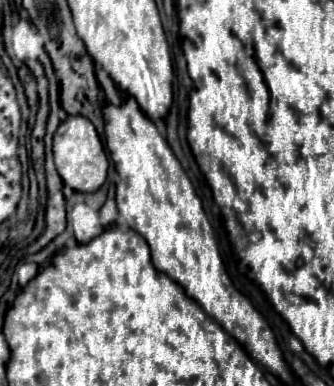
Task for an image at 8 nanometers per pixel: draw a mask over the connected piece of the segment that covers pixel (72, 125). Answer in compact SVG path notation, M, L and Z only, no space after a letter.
M72 116L64 120L54 136L54 164L64 180L66 186L70 186L76 192L96 192L108 176L108 158L104 152L104 146L100 142L100 136L94 128L94 124L84 116Z

